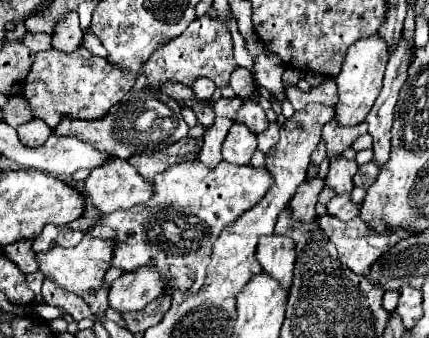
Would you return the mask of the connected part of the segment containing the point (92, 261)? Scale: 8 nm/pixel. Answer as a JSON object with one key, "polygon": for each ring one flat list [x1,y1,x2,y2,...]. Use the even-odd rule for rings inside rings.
{"polygon":[[83,237,83,241,77,247,65,249,65,247,53,247,45,253,37,253,37,263,39,271,43,273,45,279,51,279,55,285,79,295,85,299,85,303,91,307,95,317,105,317,105,311,109,307,107,303,107,293,109,287,103,283,103,275,109,269,109,261,113,257,113,243,105,239,95,239,95,237]]}

